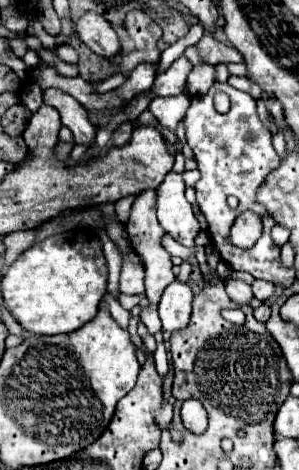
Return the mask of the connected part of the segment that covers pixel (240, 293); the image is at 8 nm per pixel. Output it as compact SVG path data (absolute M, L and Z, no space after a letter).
M226 280L226 292L230 296L230 300L234 300L236 304L250 304L250 300L254 298L252 288L240 280Z

